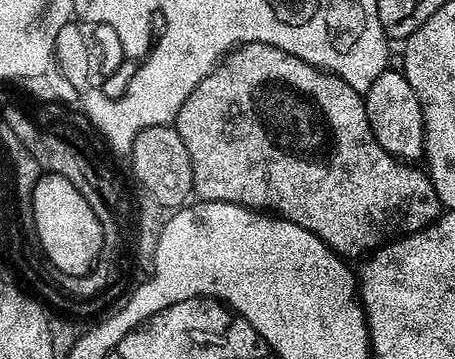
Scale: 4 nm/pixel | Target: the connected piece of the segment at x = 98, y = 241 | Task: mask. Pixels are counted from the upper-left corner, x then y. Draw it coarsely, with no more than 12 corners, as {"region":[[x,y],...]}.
{"region":[[58,174],[32,193],[43,257],[82,277],[104,246],[86,197]]}

